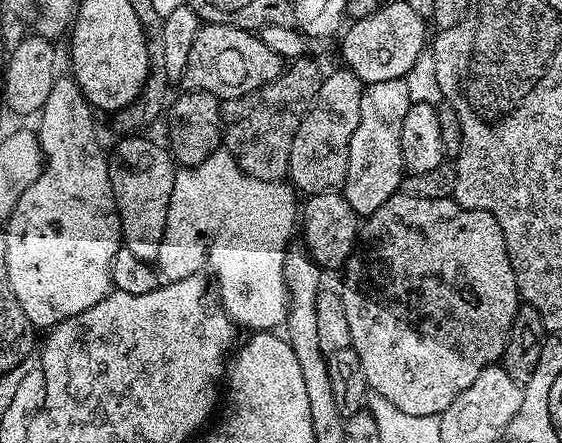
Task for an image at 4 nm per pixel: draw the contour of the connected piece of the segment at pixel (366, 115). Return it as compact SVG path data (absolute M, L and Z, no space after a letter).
M403 77L364 87L358 127L354 127L354 135L350 139L350 159L342 186L346 203L350 203L357 218L366 219L378 211L386 199L401 192L406 176L402 159L402 123L411 106L410 87Z

